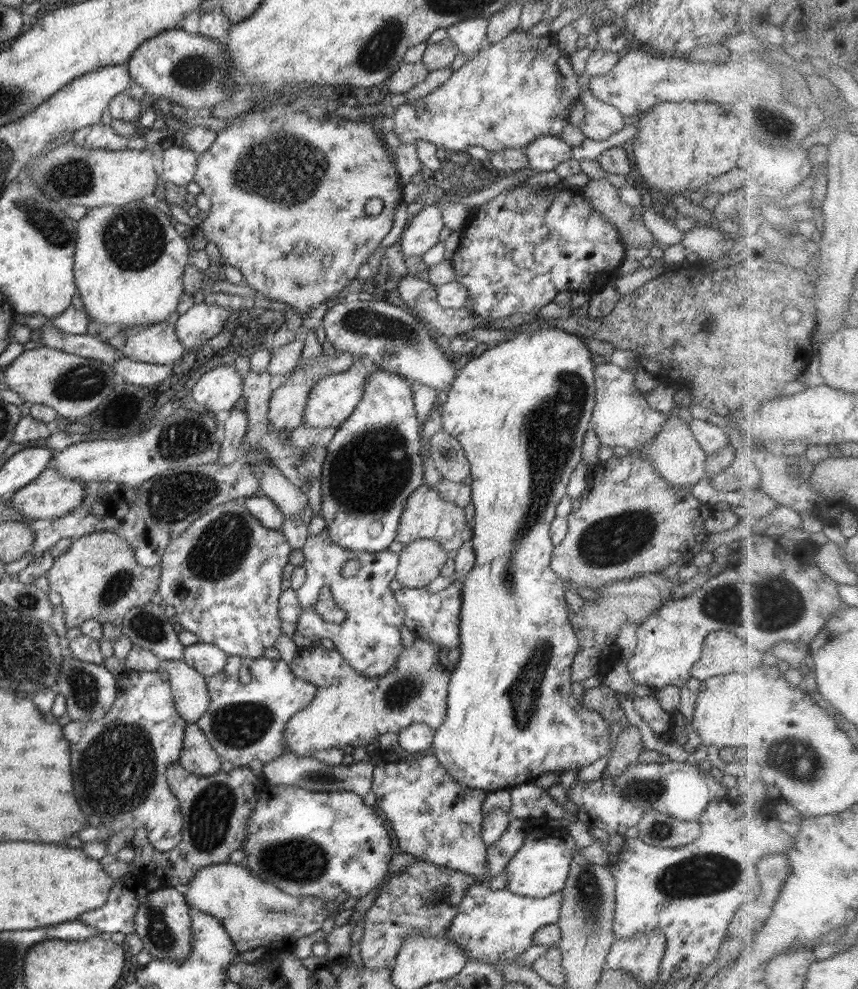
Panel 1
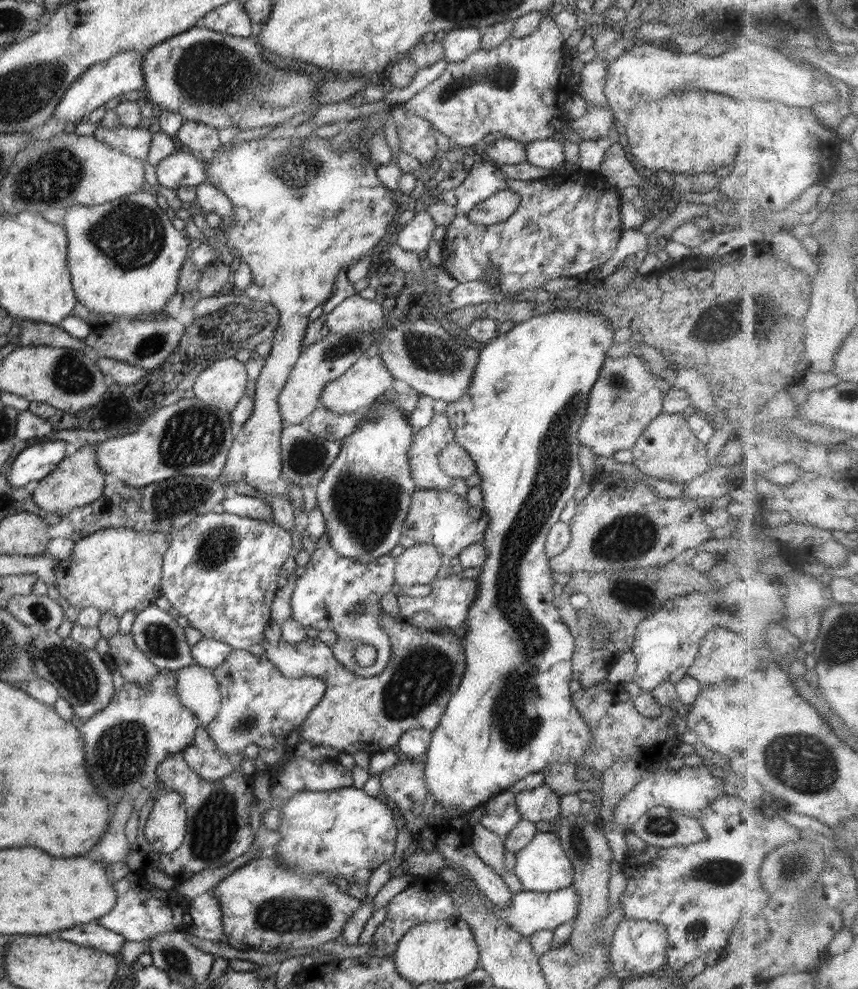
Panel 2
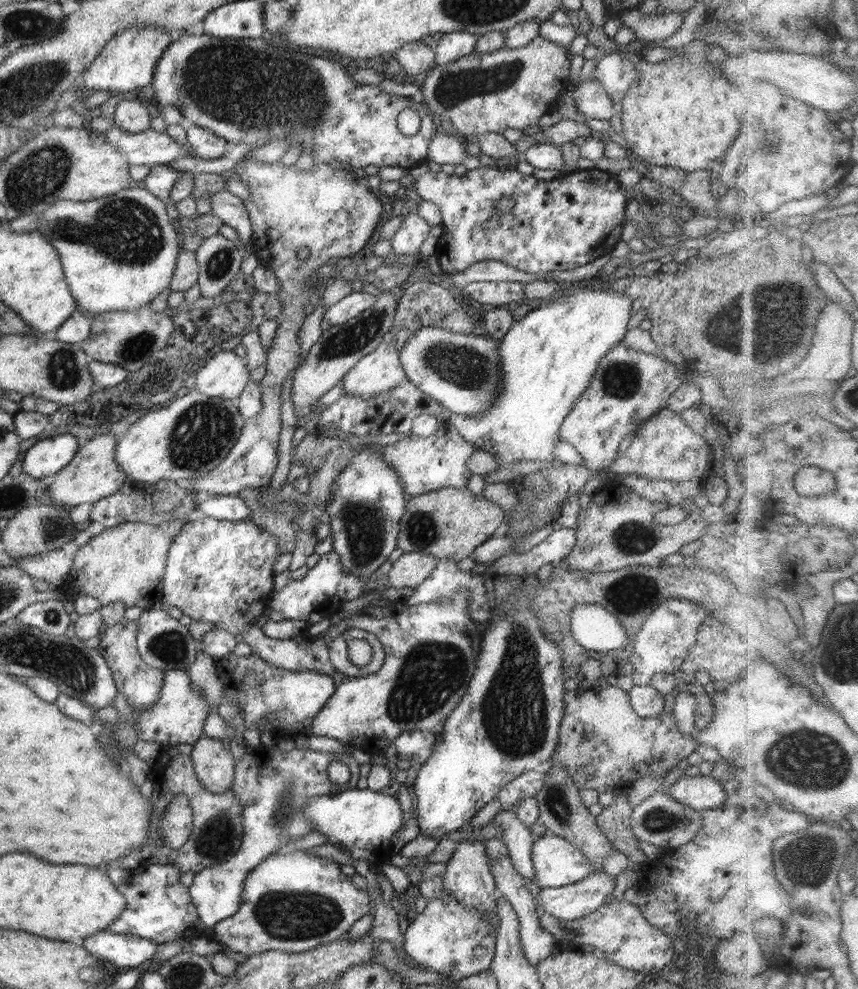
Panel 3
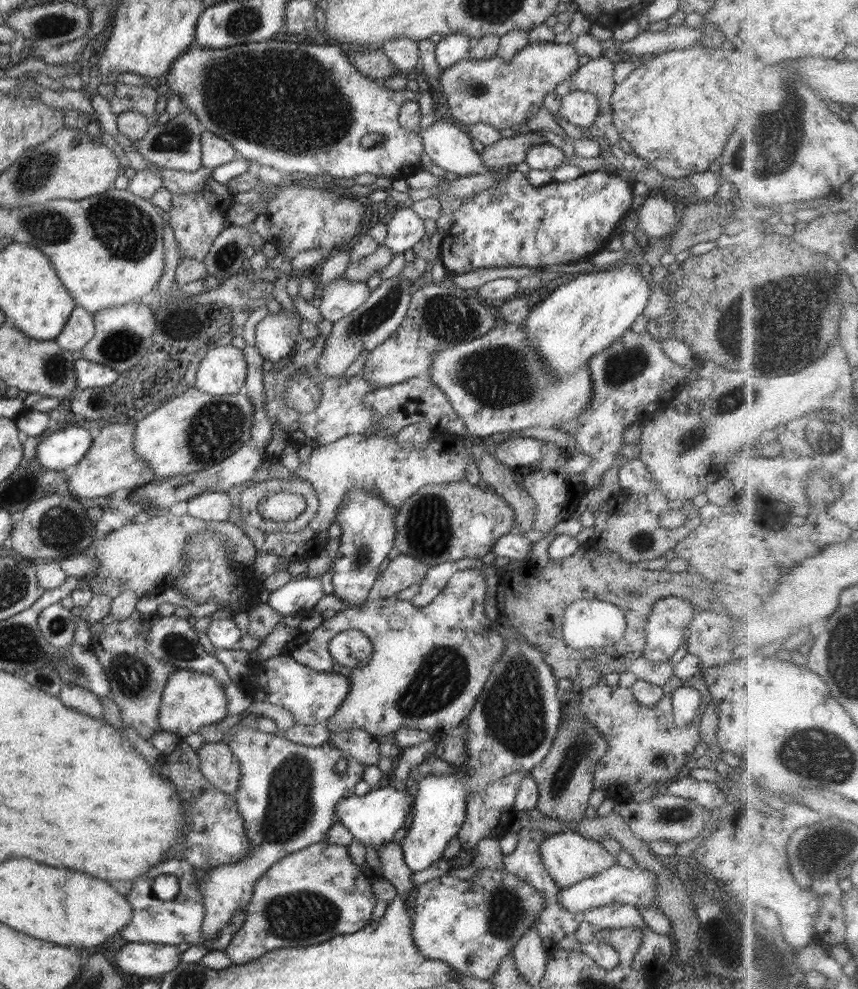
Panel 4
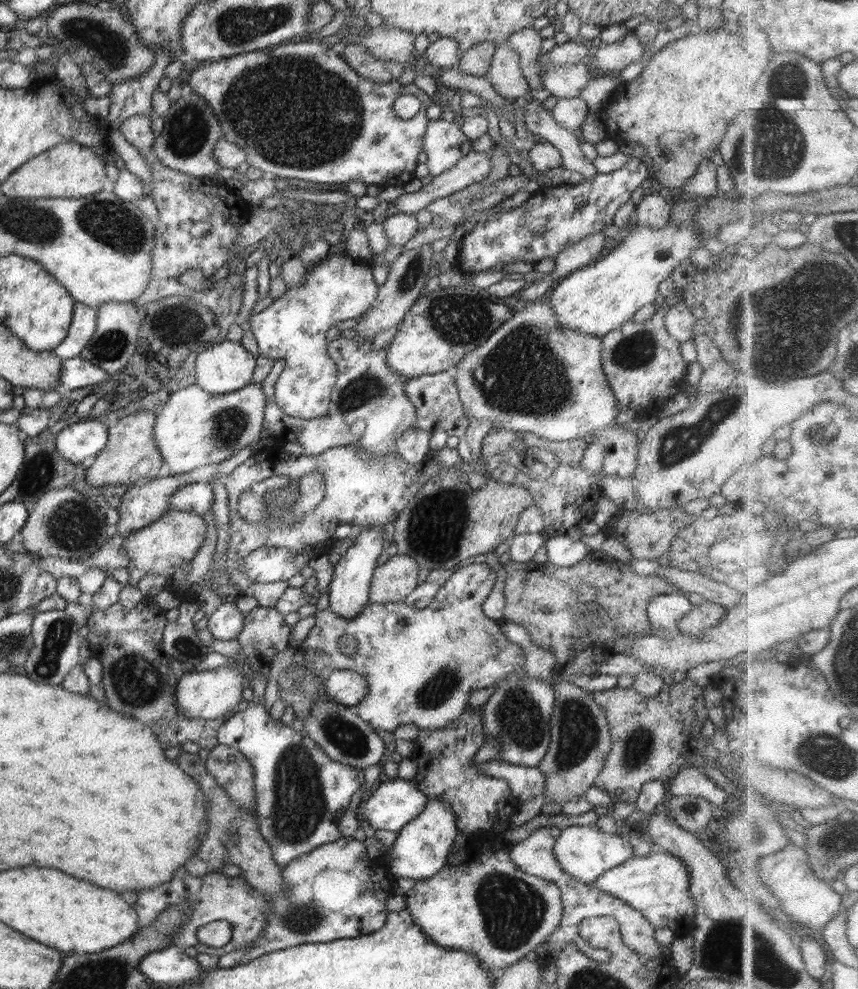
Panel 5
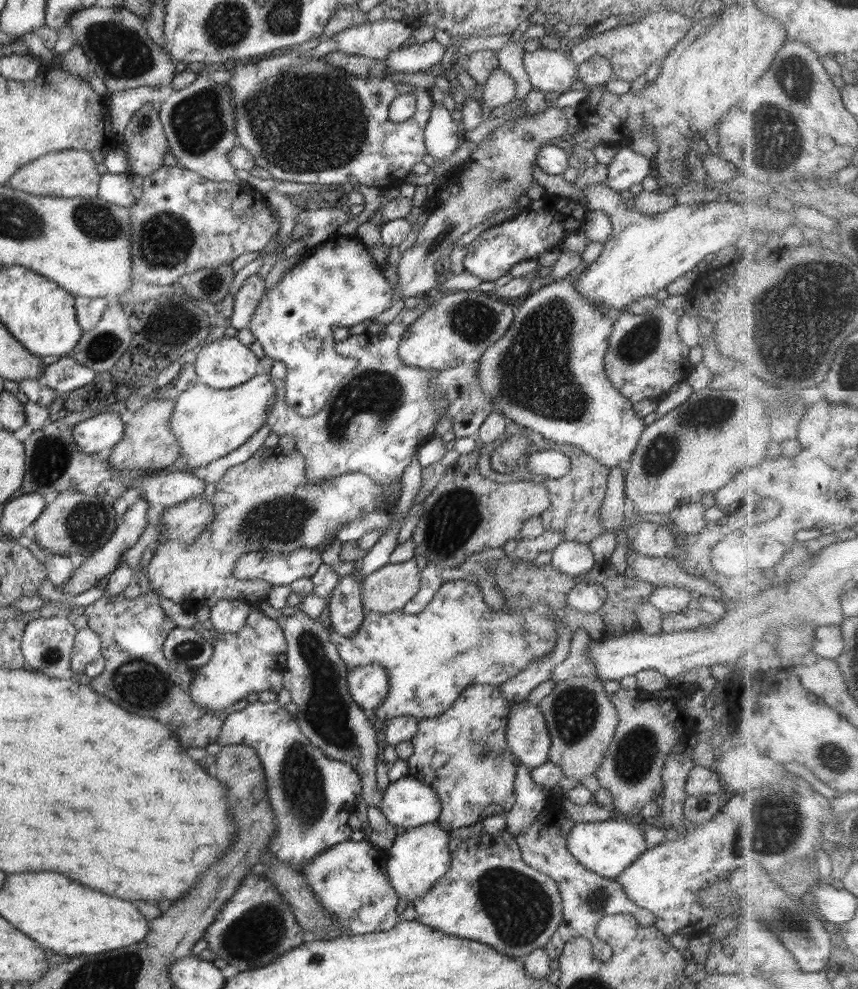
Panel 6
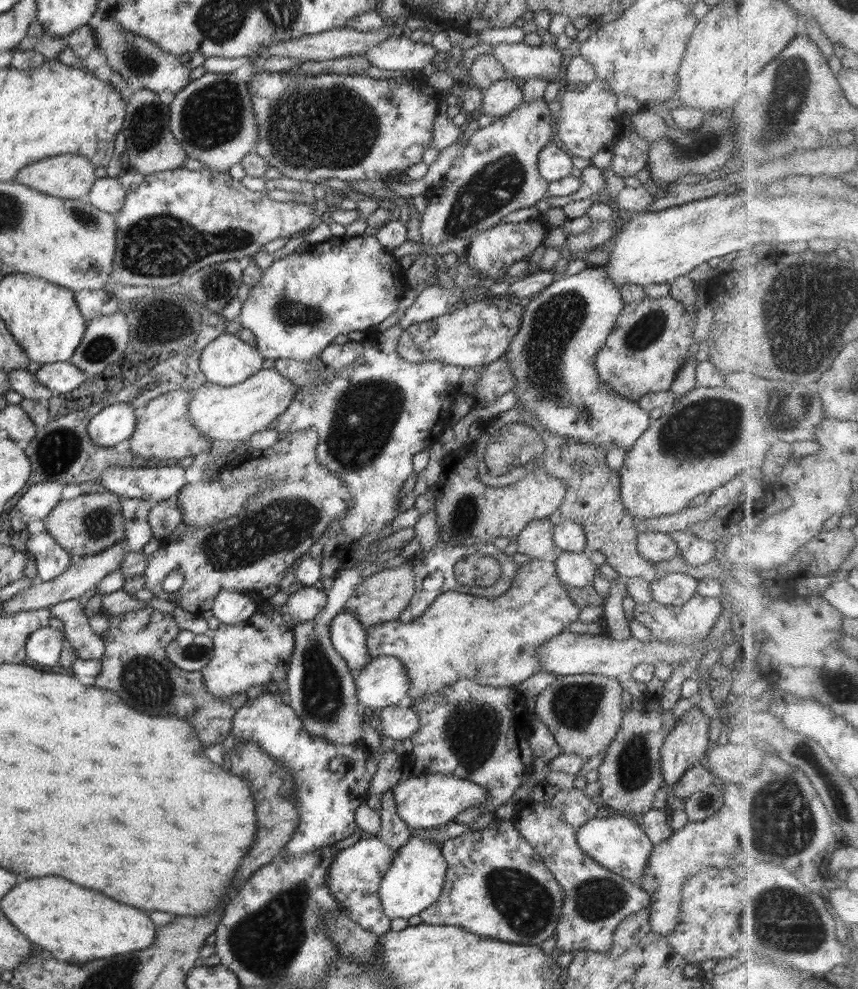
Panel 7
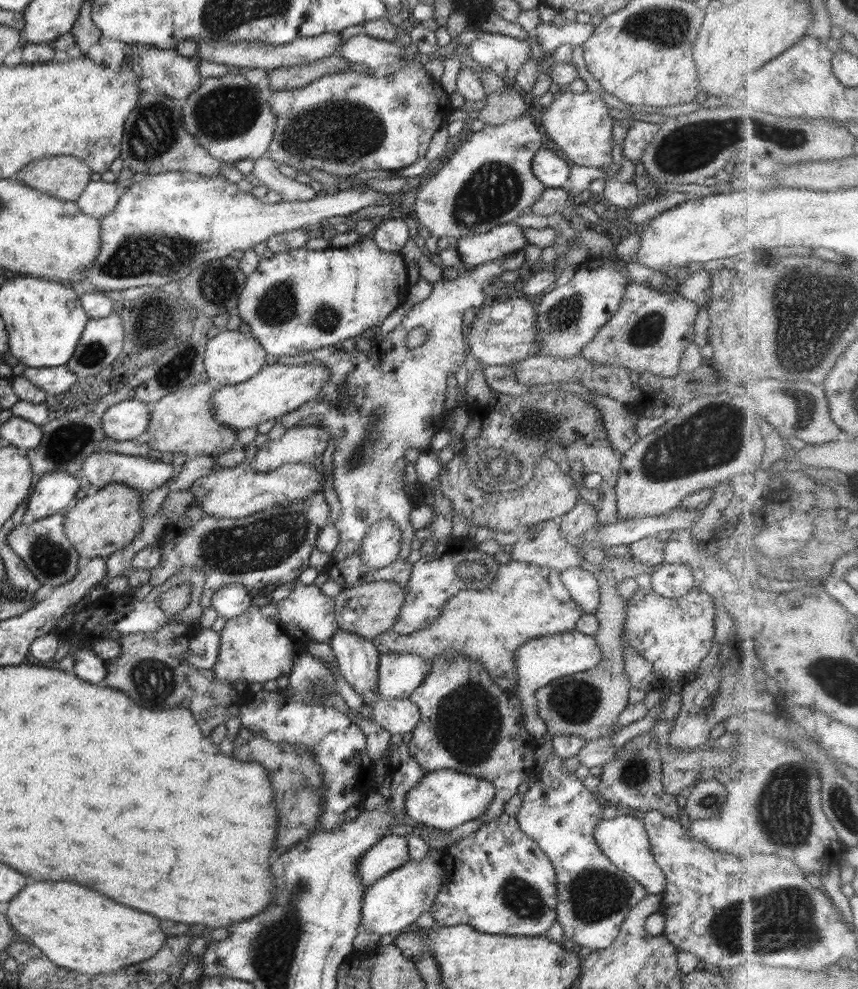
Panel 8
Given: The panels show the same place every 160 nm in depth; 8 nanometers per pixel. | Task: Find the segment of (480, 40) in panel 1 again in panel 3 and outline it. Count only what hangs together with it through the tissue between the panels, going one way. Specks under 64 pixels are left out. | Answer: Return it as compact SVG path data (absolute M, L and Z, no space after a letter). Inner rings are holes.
M463 31L443 34L442 38L433 44L436 64L448 64L472 54L475 51L477 40L478 36Z

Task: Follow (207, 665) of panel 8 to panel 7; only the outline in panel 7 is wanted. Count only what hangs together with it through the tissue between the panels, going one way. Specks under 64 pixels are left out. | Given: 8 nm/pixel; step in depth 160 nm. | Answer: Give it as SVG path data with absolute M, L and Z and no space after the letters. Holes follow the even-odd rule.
M181 630L179 635L166 645L165 653L176 667L187 671L200 671L213 658L211 633L194 634L189 630Z

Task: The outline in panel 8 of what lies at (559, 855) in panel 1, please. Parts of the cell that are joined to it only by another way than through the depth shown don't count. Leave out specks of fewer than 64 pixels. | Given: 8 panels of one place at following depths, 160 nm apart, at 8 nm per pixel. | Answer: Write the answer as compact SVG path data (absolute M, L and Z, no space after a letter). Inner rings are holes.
M619 815L607 820L602 819L596 825L594 840L600 851L609 859L609 862L612 862L613 866L634 878L649 895L664 893L667 880L664 872L654 860L642 819L630 815Z

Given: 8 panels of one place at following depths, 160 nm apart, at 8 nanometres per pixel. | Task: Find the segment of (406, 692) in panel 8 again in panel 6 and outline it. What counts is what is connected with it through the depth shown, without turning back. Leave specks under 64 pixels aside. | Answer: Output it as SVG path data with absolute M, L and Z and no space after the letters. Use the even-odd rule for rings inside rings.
M378 664L350 668L346 675L350 696L370 714L385 701L388 683L387 670Z

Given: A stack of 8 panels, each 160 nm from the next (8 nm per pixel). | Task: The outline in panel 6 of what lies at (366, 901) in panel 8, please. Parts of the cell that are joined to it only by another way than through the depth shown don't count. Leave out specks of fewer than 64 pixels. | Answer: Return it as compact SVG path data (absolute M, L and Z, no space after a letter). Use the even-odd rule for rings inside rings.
M439 822L399 832L387 850L389 858L385 866L388 882L398 898L406 899L409 904L420 896L424 898L424 894L432 890L436 882L448 873L451 868L450 833L451 831L440 826Z

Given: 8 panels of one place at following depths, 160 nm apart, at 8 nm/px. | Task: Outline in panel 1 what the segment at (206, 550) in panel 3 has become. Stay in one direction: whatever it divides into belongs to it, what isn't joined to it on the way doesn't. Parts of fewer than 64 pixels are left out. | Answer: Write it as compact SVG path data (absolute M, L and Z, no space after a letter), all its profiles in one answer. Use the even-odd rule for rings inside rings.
M241 500L224 501L222 504L217 504L201 518L194 520L184 533L178 538L175 538L165 548L161 564L159 565L161 567L161 575L157 591L162 597L163 604L172 614L172 619L176 625L180 626L181 629L194 633L199 638L199 642L217 646L227 654L227 657L236 656L248 659L263 658L262 654L264 654L265 648L272 648L279 634L283 634L279 617L278 599L282 592L280 584L282 584L283 580L284 567L289 563L288 555L292 550L293 548L288 544L288 541L284 538L281 531L269 530L268 528L261 526L260 522L246 510L246 507L241 503Z

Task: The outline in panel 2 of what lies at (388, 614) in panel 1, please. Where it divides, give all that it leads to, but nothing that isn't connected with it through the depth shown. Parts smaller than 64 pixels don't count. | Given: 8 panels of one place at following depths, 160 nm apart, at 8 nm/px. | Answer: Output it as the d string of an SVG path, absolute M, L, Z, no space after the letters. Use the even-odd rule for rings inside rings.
M327 535L317 538L315 543L316 548L311 552L311 559L304 566L305 573L296 578L291 596L293 619L306 624L303 627L313 634L320 630L335 632L337 641L331 647L334 658L357 675L364 678L375 677L388 666L392 658L391 642L380 624L379 616L383 613L383 595L396 587L396 558L385 554L375 561L362 564L356 559L338 554L329 543ZM361 603L366 605L366 610L355 613L354 607ZM357 644L369 644L377 650L374 666L360 666L354 660L354 649Z

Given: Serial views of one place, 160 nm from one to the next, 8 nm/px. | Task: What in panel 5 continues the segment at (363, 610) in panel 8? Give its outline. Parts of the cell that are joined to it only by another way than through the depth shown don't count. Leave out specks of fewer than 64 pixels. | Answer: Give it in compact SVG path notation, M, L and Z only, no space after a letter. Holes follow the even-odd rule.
M398 554L377 565L371 578L369 602L404 601L418 586L418 571L421 568L415 558Z

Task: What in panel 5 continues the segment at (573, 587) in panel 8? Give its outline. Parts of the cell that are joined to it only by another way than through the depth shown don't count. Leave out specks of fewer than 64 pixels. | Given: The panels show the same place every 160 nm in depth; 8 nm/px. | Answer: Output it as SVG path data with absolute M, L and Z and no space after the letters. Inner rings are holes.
M566 535L545 539L545 547L548 560L563 567L576 564L589 551L584 542Z

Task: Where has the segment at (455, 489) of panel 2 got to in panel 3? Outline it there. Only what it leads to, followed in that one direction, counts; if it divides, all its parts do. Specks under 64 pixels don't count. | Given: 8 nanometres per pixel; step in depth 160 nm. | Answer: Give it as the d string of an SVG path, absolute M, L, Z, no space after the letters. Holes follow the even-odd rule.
M446 422L438 425L432 436L420 438L412 432L390 446L378 446L380 458L396 469L408 497L432 492L435 489L464 488L471 472L468 472L468 458L476 452L476 447L460 437L460 433Z

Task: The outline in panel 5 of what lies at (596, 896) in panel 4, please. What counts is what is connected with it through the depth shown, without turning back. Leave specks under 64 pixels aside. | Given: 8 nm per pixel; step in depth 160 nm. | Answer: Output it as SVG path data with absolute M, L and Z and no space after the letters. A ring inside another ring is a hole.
M657 849L647 856L633 856L620 866L608 870L594 882L596 889L610 894L641 912L654 926L672 935L688 936L694 932L696 907L690 895L690 873L680 859Z

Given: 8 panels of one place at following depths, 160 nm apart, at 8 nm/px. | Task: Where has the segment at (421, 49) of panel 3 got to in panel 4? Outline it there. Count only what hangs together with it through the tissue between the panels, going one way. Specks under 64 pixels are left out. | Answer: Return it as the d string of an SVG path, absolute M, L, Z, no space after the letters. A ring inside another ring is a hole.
M405 37L388 40L378 47L396 65L399 73L415 77L419 74L421 59L418 41Z

